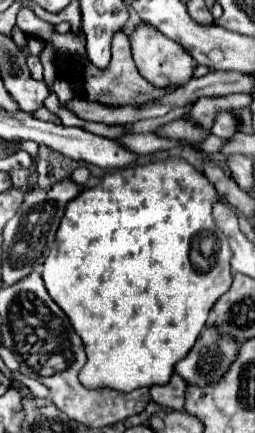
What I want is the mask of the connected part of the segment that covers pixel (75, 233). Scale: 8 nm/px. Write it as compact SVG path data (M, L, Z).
M169 158L163 162L151 162L145 166L129 166L129 168L123 168L119 172L105 174L97 186L83 190L83 194L79 194L75 200L71 200L67 204L65 216L61 218L61 226L59 226L57 236L55 236L53 250L47 256L45 266L43 266L43 282L47 286L49 296L63 308L63 312L69 316L75 332L81 336L81 340L85 344L87 364L79 372L79 382L83 386L87 386L91 390L111 388L117 392L131 392L131 390L141 388L141 386L151 388L155 384L169 382L175 362L179 362L187 356L187 352L195 344L199 332L207 324L209 310L231 286L231 266L229 266L231 250L229 250L225 234L215 226L213 216L211 216L215 198L217 198L217 192L215 192L213 184L203 174L199 174L187 160Z

